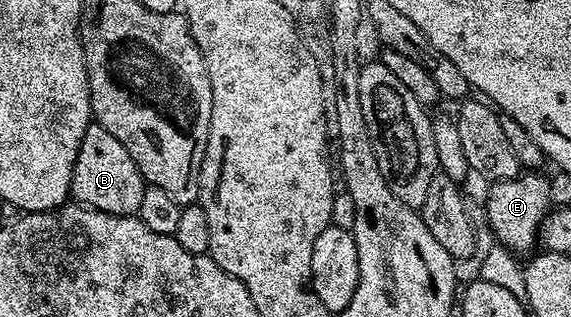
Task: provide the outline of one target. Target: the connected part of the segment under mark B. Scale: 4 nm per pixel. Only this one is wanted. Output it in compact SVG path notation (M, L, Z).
M89 123L74 161L71 198L75 202L92 207L95 211L105 211L115 215L136 215L138 205L142 205L145 182L140 176L138 165L126 153L122 141L111 133L106 133L99 123Z

